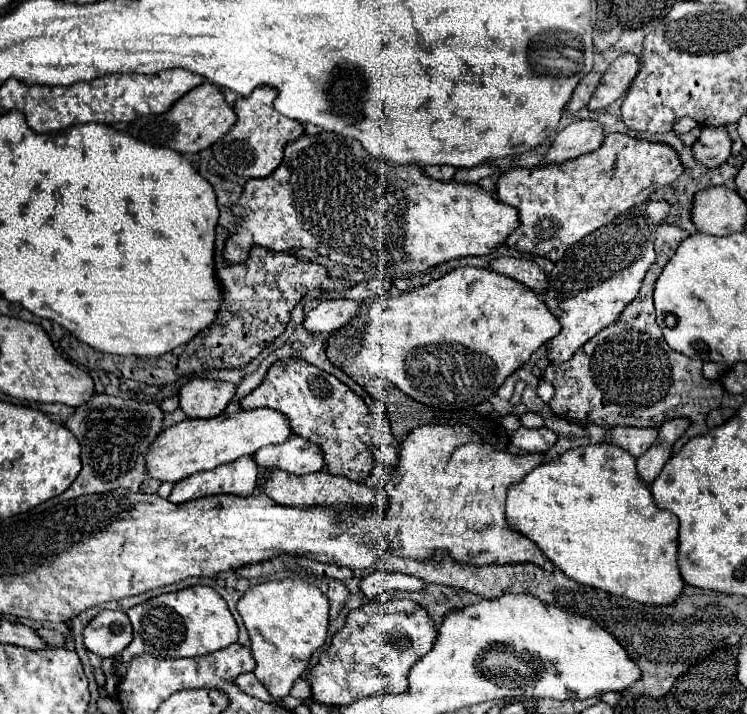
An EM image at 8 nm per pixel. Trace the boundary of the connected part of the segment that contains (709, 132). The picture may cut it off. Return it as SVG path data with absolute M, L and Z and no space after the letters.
M703 128L699 140L693 146L693 154L707 168L721 166L731 154L731 138L727 128Z

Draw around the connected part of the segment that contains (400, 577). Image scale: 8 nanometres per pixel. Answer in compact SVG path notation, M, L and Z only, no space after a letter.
M375 570L367 574L361 582L361 590L365 596L375 598L377 594L385 590L407 590L407 592L417 592L423 590L425 584L421 580L415 580L415 576L399 574L399 572L387 572L387 570Z

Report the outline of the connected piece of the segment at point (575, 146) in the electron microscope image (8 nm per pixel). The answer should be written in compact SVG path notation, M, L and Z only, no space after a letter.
M577 120L563 128L549 150L543 154L541 164L559 164L565 160L573 160L587 152L593 152L603 142L603 128L595 120Z

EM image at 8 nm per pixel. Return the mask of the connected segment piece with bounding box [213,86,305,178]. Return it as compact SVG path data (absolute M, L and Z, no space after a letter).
M257 86L251 96L239 98L233 106L237 114L237 122L233 128L213 146L213 154L219 164L231 168L237 176L243 178L265 178L269 176L283 160L283 148L287 142L297 140L305 134L301 122L291 120L279 114L273 108L273 100L277 98L277 88L273 86Z

